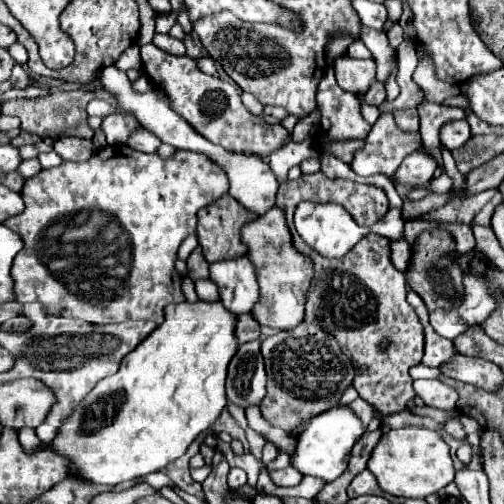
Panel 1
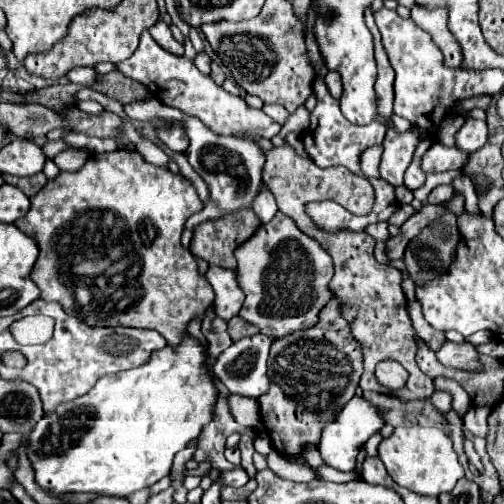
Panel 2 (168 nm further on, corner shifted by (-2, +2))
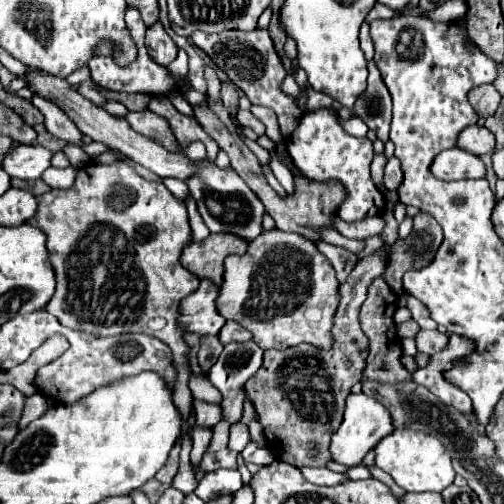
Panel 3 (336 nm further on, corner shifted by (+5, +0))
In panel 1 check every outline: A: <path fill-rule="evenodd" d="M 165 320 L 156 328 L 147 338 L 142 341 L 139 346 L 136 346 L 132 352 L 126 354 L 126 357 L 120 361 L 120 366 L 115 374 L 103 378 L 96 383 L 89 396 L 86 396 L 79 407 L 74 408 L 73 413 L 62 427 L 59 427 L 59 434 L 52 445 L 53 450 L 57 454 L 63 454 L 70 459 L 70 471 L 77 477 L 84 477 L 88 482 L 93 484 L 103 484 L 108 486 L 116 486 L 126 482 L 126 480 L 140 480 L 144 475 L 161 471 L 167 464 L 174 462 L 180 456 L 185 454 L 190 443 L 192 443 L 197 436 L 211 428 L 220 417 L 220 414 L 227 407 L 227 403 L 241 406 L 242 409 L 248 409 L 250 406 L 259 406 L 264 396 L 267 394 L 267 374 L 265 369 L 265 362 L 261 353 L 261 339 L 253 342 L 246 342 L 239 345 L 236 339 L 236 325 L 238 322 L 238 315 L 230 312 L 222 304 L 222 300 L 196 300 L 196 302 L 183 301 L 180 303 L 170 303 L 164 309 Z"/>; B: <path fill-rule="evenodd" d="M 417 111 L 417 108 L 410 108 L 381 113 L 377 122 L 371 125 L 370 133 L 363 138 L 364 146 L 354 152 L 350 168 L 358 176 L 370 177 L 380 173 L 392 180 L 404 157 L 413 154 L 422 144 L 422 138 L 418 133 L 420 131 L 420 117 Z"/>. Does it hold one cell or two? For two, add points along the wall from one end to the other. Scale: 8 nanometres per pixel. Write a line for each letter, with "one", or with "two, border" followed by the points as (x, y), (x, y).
A: two, border (239, 345), (229, 362), (224, 382), (224, 391), (228, 401)
B: two, border (392, 112), (393, 121), (401, 129), (417, 133)

